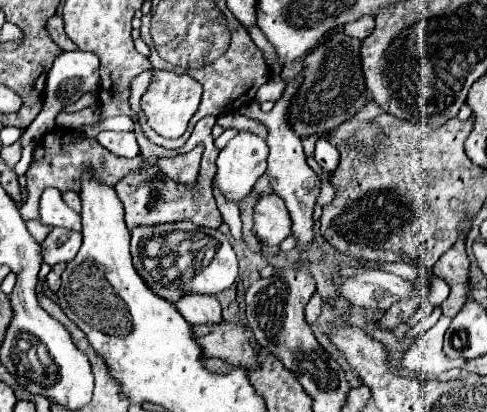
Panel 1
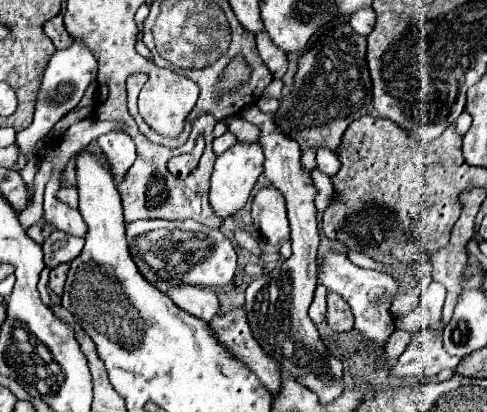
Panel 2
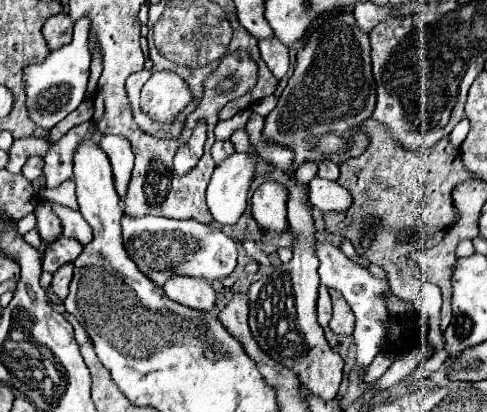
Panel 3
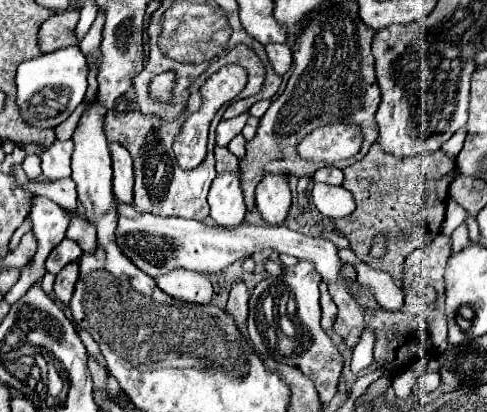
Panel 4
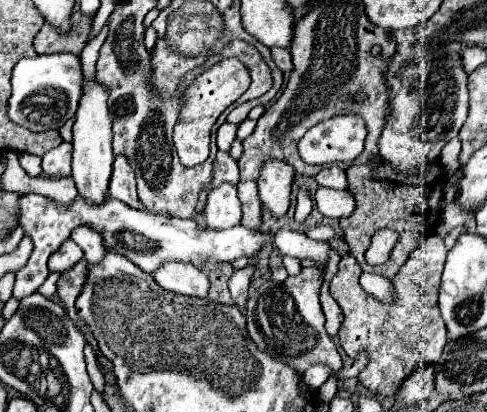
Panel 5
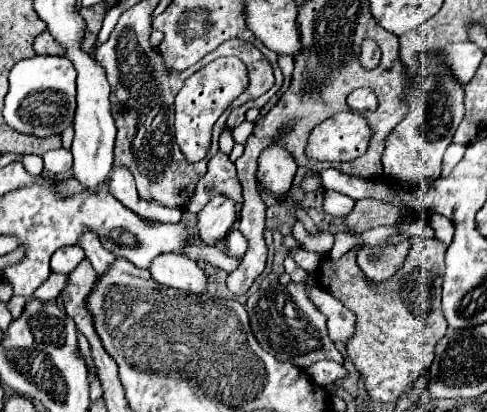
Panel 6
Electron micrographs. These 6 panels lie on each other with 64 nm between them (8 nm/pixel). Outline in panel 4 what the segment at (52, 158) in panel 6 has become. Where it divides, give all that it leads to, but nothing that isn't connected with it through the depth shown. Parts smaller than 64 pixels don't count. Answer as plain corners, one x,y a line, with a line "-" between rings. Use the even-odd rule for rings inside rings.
56,140
44,154
42,154
42,174
46,180
54,182
60,178
66,178
72,174
70,170
70,154
72,154
74,142
70,140

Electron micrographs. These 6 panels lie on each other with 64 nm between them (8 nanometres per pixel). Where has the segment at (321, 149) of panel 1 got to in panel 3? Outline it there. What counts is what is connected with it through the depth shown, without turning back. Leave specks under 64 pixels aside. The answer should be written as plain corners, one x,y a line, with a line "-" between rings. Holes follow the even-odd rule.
324,158
318,162
318,176
328,178
328,180
336,180
338,178
338,164
334,164
330,158

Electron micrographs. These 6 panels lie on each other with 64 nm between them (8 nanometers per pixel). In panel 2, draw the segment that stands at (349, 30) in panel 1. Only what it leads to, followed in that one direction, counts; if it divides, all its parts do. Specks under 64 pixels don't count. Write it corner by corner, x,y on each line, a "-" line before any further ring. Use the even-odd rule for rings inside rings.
364,8
364,10
358,10
352,18
350,18
350,26
356,34
360,36
368,36
374,28
374,22
376,22
376,14
372,8

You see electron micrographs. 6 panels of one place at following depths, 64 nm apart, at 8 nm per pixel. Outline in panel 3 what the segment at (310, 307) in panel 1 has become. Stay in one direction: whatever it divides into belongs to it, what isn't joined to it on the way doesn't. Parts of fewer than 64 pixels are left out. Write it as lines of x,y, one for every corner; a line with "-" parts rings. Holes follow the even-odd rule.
320,286
318,290
318,302
316,302
316,318
320,326
326,326
332,314
332,304
330,304
330,294
328,288

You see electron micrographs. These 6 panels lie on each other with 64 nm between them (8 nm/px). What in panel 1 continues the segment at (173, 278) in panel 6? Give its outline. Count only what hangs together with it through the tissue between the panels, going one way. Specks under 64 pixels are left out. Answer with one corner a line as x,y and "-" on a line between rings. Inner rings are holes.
188,294
182,296
176,302
178,312
188,320
190,324
220,324
222,310
216,296
200,296
200,294

